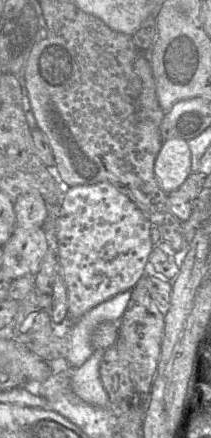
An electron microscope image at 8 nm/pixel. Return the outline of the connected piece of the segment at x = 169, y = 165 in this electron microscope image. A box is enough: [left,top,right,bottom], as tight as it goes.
[154,138,192,193]

